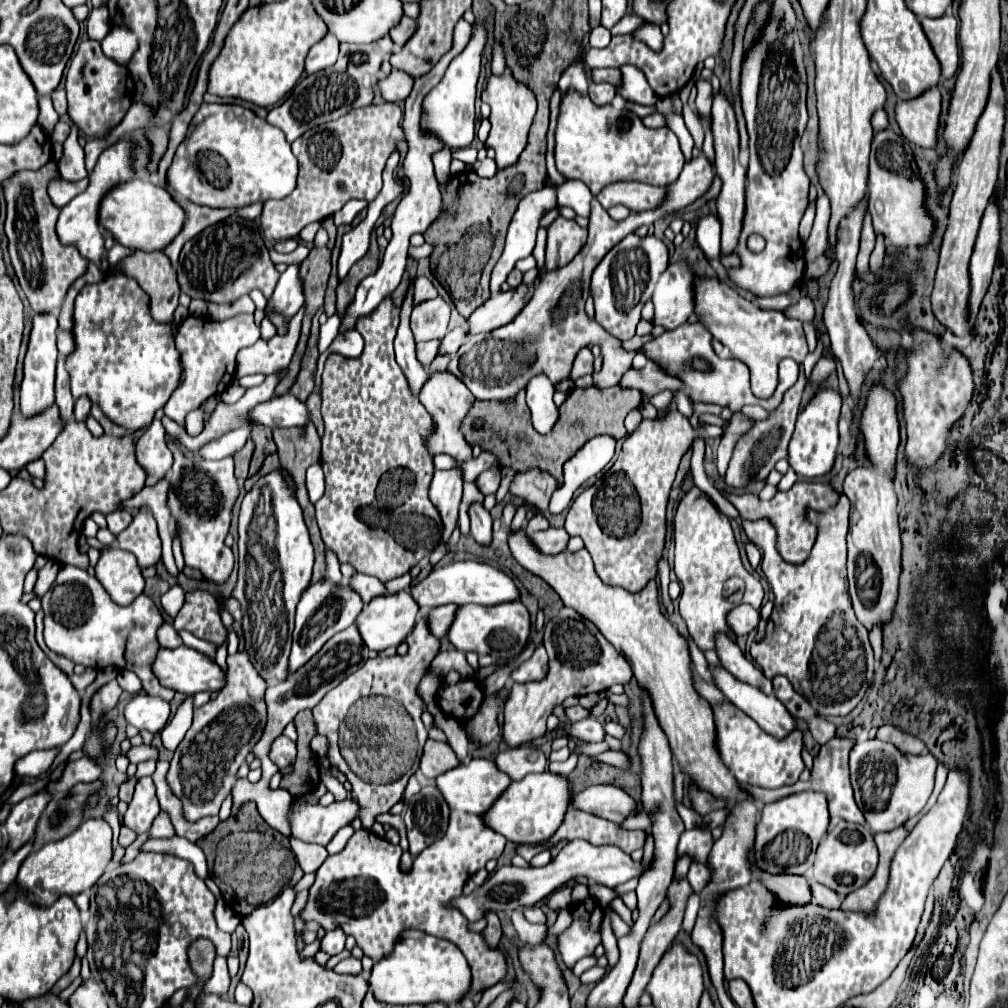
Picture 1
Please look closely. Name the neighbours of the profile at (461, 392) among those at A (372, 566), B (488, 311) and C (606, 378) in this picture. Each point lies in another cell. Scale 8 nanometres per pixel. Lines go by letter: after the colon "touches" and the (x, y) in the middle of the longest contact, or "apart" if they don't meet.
A: touches (432, 419)
B: apart
C: touches (463, 382)

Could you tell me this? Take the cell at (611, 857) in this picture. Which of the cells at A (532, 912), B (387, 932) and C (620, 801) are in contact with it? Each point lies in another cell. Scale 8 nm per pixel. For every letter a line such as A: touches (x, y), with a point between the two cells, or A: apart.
A: touches (530, 906)
B: touches (459, 908)
C: apart

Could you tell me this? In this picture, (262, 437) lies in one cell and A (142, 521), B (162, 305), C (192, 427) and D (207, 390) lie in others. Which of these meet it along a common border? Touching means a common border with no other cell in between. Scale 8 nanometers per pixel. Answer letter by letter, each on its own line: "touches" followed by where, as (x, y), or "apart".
A: apart
B: apart
C: apart
D: apart

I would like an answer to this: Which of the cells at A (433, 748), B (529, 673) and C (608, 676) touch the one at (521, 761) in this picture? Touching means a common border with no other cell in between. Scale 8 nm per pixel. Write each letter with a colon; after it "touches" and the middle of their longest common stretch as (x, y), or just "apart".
A: apart
B: apart
C: touches (521, 745)

